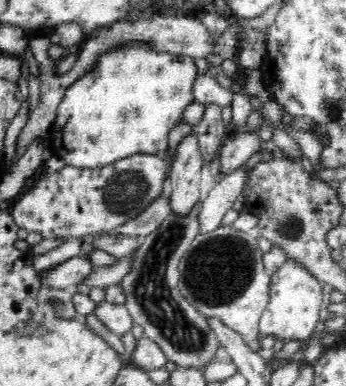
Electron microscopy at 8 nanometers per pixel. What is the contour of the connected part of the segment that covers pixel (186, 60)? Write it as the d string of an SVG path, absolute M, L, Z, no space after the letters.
M132 44L127 48L112 48L102 54L102 57L94 63L92 70L88 70L84 75L81 75L74 83L71 83L70 87L65 91L64 97L62 97L62 101L60 101L60 105L58 105L58 111L56 111L56 119L54 119L48 133L47 144L51 147L54 156L64 159L64 162L68 165L84 169L106 167L119 159L124 159L134 154L150 154L165 157L166 151L169 149L168 133L172 131L178 123L182 122L184 109L194 102L192 87L194 87L194 81L196 81L196 77L199 74L194 58L174 55L168 52L158 52L154 50L154 48L150 48L148 44Z

